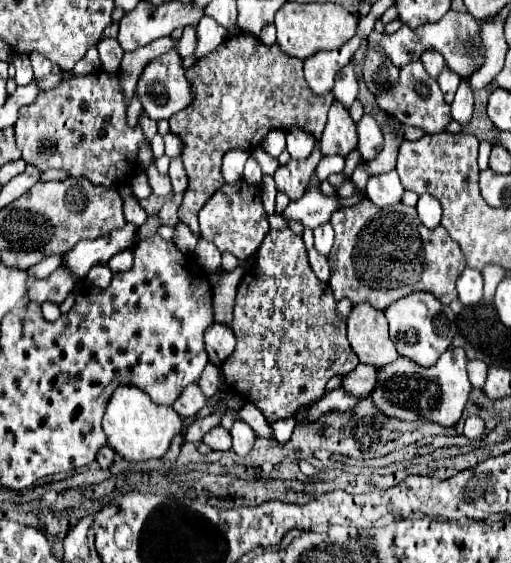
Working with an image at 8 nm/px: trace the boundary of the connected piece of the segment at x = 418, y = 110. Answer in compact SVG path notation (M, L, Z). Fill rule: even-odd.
M416 60L416 62L406 64L404 68L400 68L400 80L398 80L398 84L392 90L388 90L382 96L378 96L376 102L378 102L378 106L382 110L386 110L388 114L396 116L400 122L404 122L408 126L414 126L414 128L424 130L428 134L446 132L450 122L440 122L440 116L434 116L434 110L428 110L428 94L424 94L426 86L428 86L428 74L424 72L422 62Z

